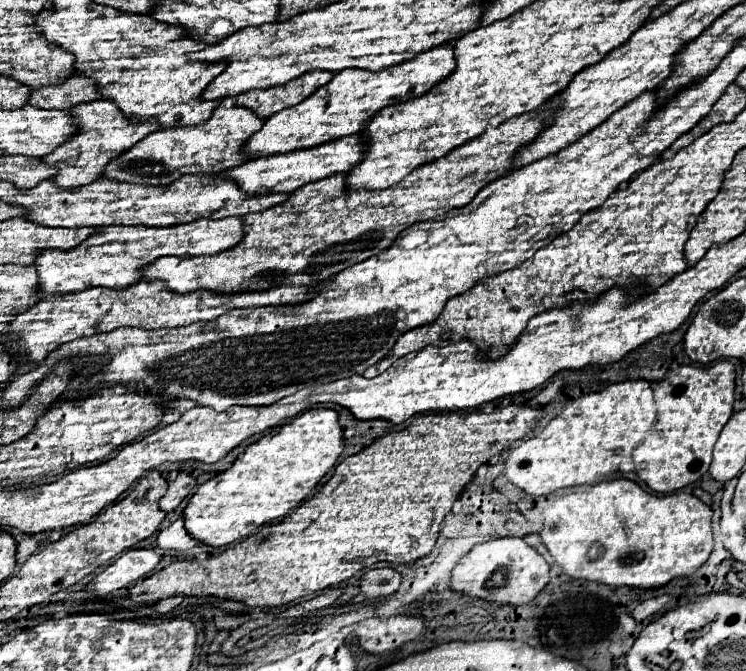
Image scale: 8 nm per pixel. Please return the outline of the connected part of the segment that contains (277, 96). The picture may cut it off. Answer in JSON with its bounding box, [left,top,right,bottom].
[235,70,335,118]

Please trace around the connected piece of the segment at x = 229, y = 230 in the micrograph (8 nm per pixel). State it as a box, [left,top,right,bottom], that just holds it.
[35,216,243,298]

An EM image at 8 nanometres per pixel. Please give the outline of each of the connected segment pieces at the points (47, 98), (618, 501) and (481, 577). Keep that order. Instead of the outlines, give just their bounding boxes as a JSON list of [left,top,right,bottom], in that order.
[[29,74,101,110],[539,478,713,590],[449,538,549,606]]

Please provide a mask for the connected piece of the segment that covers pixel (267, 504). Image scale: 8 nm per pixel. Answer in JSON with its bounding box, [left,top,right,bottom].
[183,408,345,548]

